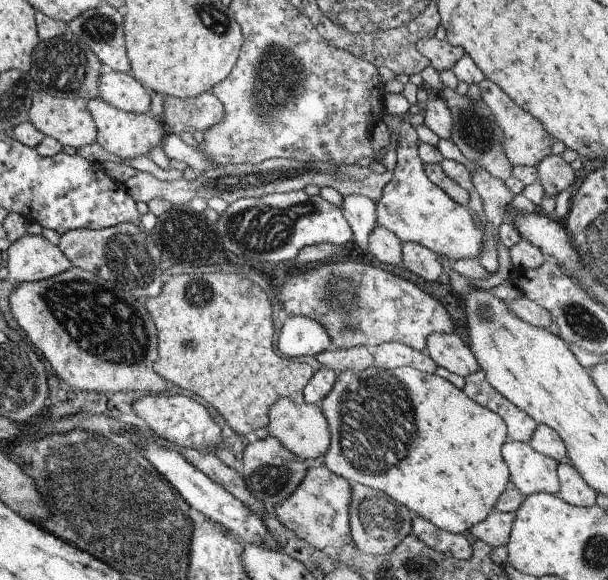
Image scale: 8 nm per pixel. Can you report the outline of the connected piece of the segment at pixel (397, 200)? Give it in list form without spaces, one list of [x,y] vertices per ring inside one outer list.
[[[386,113],[383,118],[390,132],[393,132],[400,141],[397,143],[397,167],[393,172],[393,179],[386,185],[383,196],[377,205],[377,223],[394,233],[401,242],[419,243],[426,246],[430,251],[437,253],[440,258],[446,257],[452,263],[458,260],[478,259],[485,245],[484,225],[478,226],[467,206],[456,203],[443,189],[428,179],[424,169],[424,163],[418,156],[418,141],[416,127],[425,121],[424,113],[391,116]]]

